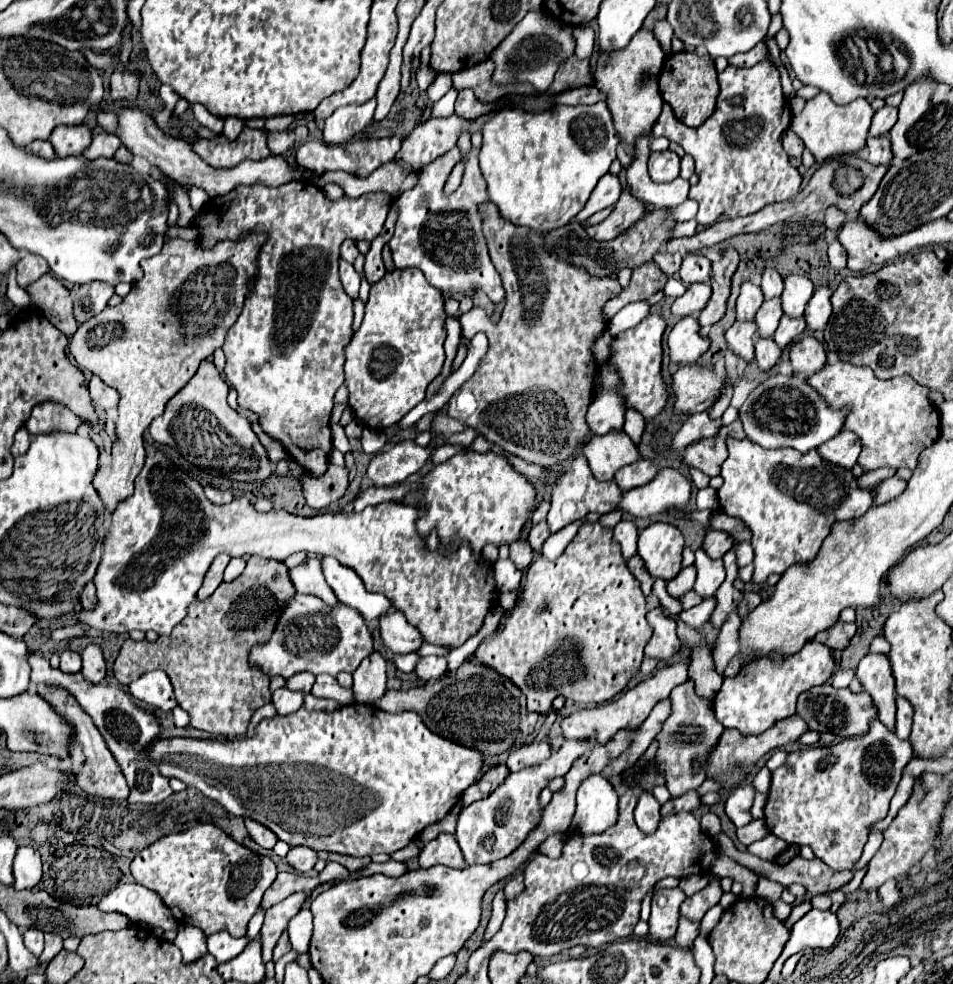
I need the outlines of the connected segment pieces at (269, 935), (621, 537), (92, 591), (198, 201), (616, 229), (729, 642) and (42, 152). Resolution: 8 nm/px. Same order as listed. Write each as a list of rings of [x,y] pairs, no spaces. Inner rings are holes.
[[[294,893],[294,895],[286,897],[284,901],[276,903],[274,907],[270,907],[266,911],[264,925],[262,925],[262,931],[260,931],[260,943],[262,943],[264,963],[268,963],[272,959],[272,949],[276,947],[280,935],[286,931],[288,921],[302,909],[304,901],[306,901],[304,893]]]
[[[620,521],[614,527],[614,541],[620,543],[624,559],[636,555],[636,541],[638,541],[638,529],[632,521]]]
[[[90,581],[90,583],[84,587],[84,591],[80,593],[80,601],[82,601],[82,607],[84,607],[84,609],[92,609],[92,605],[96,603],[96,587],[94,587],[92,581]]]
[[[191,186],[187,193],[190,204],[196,211],[202,210],[202,207],[204,207],[204,205],[210,200],[210,197],[204,190],[195,186]]]
[[[626,187],[622,191],[622,195],[620,195],[620,199],[618,199],[618,203],[614,207],[614,211],[602,223],[592,225],[592,227],[586,227],[586,233],[592,239],[598,239],[598,241],[612,241],[620,233],[628,231],[646,213],[648,213],[646,211],[646,205],[630,193],[630,187]]]
[[[732,612],[728,617],[728,621],[722,625],[720,635],[716,639],[716,653],[714,653],[714,662],[716,671],[722,674],[728,661],[732,659],[732,655],[738,651],[739,648],[739,628],[742,620],[737,612]]]
[[[36,140],[28,147],[34,155],[50,160],[54,158],[54,148],[49,141]]]

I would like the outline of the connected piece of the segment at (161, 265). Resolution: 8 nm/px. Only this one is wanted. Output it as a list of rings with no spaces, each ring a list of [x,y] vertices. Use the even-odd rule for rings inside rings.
[[[248,235],[238,241],[220,241],[214,249],[206,251],[198,247],[194,241],[170,239],[164,243],[162,251],[150,259],[142,261],[144,277],[132,287],[132,291],[124,297],[124,301],[116,307],[106,307],[104,313],[88,319],[78,327],[74,337],[70,337],[68,351],[76,357],[80,369],[88,369],[98,375],[104,383],[114,387],[120,393],[118,403],[118,419],[116,433],[120,443],[112,447],[112,463],[110,467],[100,467],[94,477],[94,487],[108,511],[114,511],[118,501],[130,497],[134,493],[134,479],[144,467],[144,445],[142,433],[154,421],[154,417],[164,413],[166,403],[192,379],[198,371],[202,359],[208,359],[218,347],[224,345],[228,329],[238,319],[244,299],[248,295],[248,277],[256,273],[256,255],[260,245],[266,241],[264,235]],[[188,279],[188,331],[182,329],[184,321],[180,319],[180,311],[176,309],[176,293],[182,289],[182,283]]]

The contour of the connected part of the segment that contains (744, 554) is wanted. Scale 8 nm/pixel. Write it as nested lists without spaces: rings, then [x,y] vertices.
[[[740,543],[736,553],[738,553],[738,567],[752,563],[752,545],[750,543]]]

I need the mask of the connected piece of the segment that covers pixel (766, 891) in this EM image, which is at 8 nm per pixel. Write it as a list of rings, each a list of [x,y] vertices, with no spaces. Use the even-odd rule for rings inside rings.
[[[761,877],[758,881],[756,895],[774,903],[781,898],[783,890],[784,887],[780,883]]]

